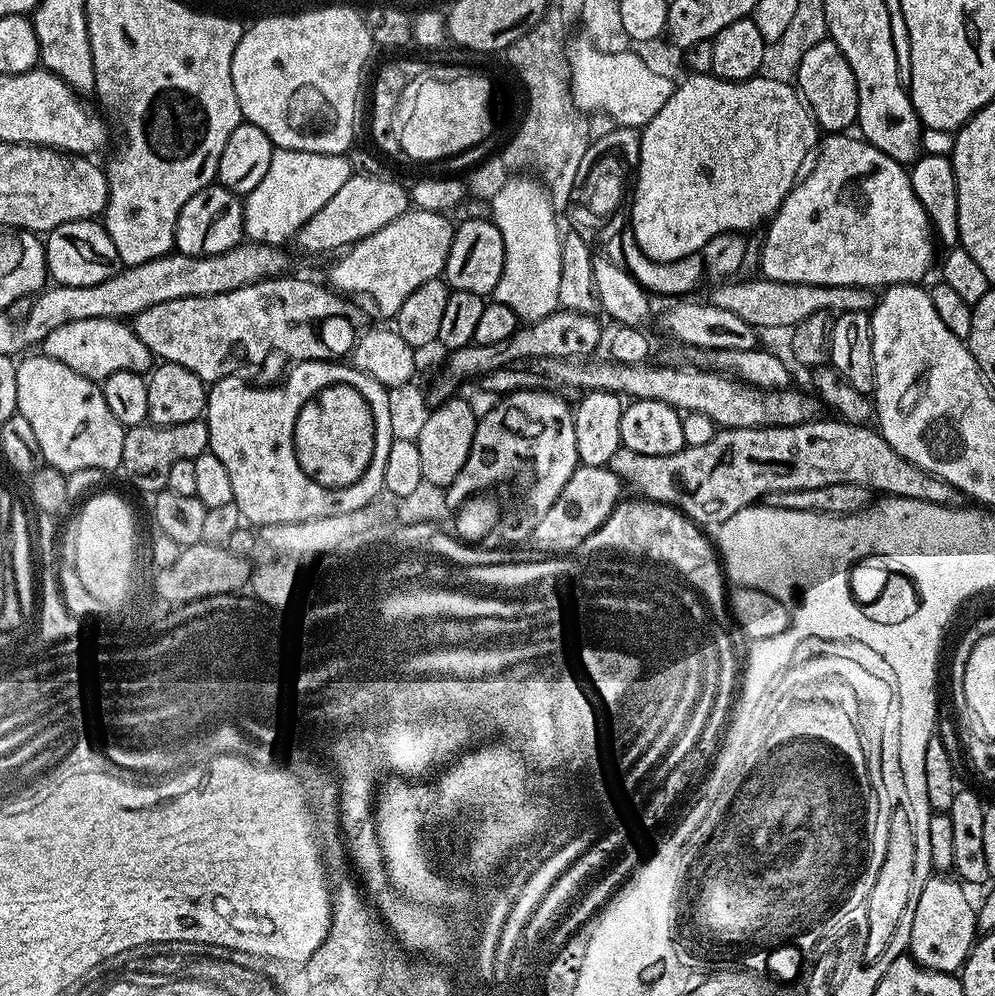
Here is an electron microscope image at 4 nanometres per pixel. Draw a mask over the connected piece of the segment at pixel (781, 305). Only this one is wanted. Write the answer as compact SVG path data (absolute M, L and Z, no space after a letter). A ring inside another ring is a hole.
M757 278L758 280L733 279L731 282L717 283L710 296L710 303L719 309L730 310L757 330L764 327L788 326L795 328L796 324L806 320L818 311L833 314L841 312L871 313L876 307L877 293L871 288L860 288L857 285L804 285L802 282L778 282Z

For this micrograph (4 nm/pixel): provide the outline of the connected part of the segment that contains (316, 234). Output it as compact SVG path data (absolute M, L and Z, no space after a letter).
M352 175L343 186L338 189L338 194L298 229L294 237L297 244L304 252L312 256L320 256L323 252L332 252L335 248L347 250L359 240L370 238L382 226L390 226L394 218L398 218L403 212L409 211L409 189L400 185L398 181L388 176L384 177L358 177Z

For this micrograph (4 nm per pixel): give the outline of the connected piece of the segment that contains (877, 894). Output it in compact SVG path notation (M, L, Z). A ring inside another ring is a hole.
M893 811L889 824L889 838L886 843L886 858L882 858L882 870L878 870L878 882L874 882L874 890L870 890L870 898L866 906L866 938L862 941L865 961L878 958L886 951L894 930L898 927L901 915L905 912L909 898L909 883L914 869L914 834L908 821L907 811Z

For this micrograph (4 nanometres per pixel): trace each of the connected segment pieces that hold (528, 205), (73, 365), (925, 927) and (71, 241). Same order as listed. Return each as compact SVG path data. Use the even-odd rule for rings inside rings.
M526 174L513 175L490 201L490 219L498 226L504 243L504 269L494 300L510 306L522 322L544 319L561 307L558 298L561 237L556 236L556 224L552 221L557 216L544 184Z
M86 318L84 321L68 322L46 335L42 352L43 355L54 358L54 362L62 362L62 366L70 366L70 370L83 376L93 375L92 352L100 352L100 368L104 374L118 370L144 374L154 364L152 352L142 343L142 338L138 338L132 327L120 318Z
M933 874L922 886L911 927L908 952L923 968L956 974L968 961L972 945L978 939L978 912L964 891L965 885L948 874Z
M96 220L66 222L53 232L47 233L44 257L48 263L49 277L57 285L66 287L93 286L95 283L109 280L122 268L118 250L114 250L114 242L110 242L110 234L103 223Z

